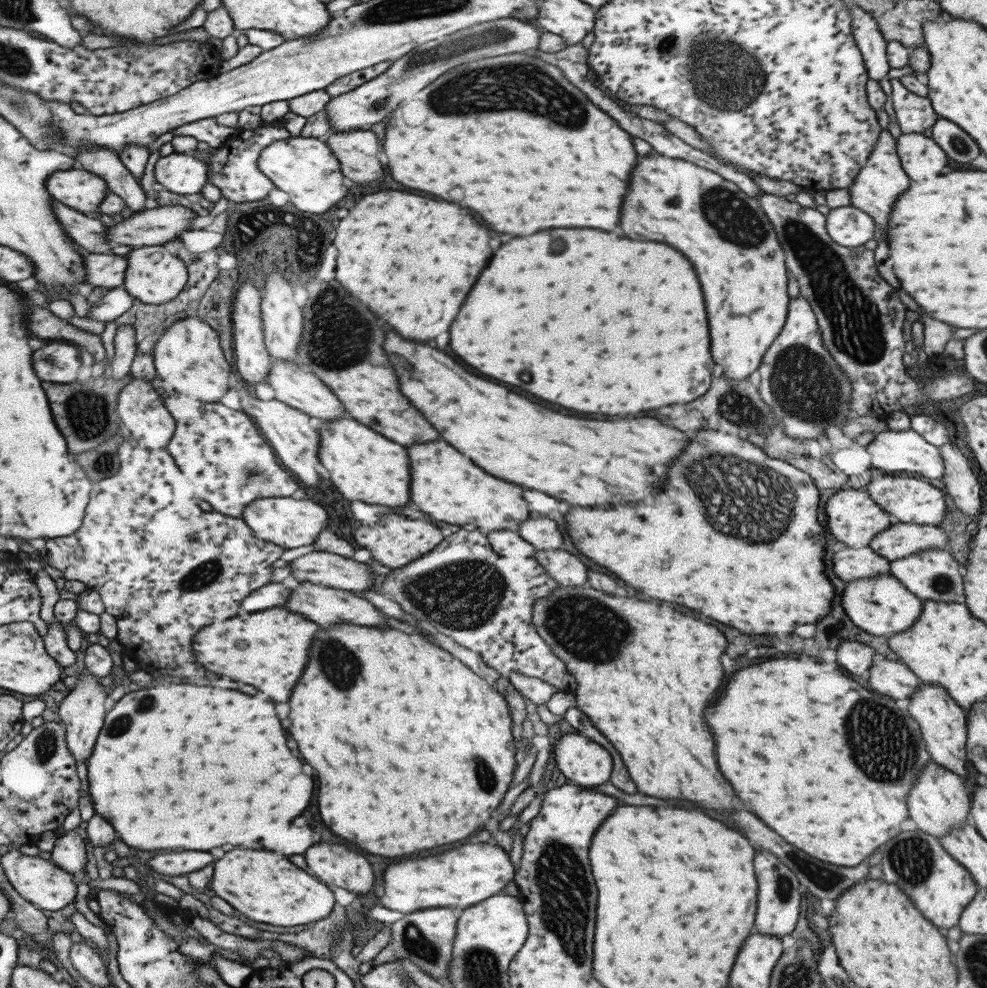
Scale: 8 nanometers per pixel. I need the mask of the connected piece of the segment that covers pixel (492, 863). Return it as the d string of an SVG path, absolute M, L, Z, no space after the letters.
M491 842L487 844L465 844L459 850L449 850L443 854L435 854L435 856L425 856L425 858L409 858L409 860L401 860L397 864L391 864L385 868L383 872L383 894L377 897L379 904L389 910L397 910L403 915L411 914L411 912L420 911L428 908L437 907L455 907L469 908L476 902L481 902L499 892L502 892L507 883L514 880L515 870L510 863L508 854L501 847Z

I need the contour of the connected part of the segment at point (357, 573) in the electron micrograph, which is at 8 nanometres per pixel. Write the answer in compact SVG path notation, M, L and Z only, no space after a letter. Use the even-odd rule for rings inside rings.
M313 550L291 561L289 565L293 569L292 576L298 582L313 581L354 594L372 589L376 577L369 566L322 550Z

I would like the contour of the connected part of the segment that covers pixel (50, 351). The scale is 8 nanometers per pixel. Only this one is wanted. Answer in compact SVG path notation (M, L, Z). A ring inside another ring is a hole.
M55 342L35 352L33 364L37 364L37 374L41 380L67 384L76 382L82 361L82 351L70 342Z

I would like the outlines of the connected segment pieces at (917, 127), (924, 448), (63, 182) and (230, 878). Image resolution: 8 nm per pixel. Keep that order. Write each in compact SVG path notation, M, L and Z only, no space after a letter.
M898 78L890 80L891 104L901 133L923 133L938 119L938 114L932 109L930 100L925 96L916 96L909 92Z
M887 428L875 433L871 442L866 445L865 450L869 453L871 467L888 474L910 472L927 479L940 480L943 479L943 474L945 474L938 447L925 442L921 436L911 429L895 431Z
M84 168L55 172L49 180L49 192L53 198L85 213L100 208L109 191L103 177Z
M235 848L215 862L215 892L256 922L275 926L299 926L327 918L333 912L333 890L323 881L295 866L291 860L267 850Z

